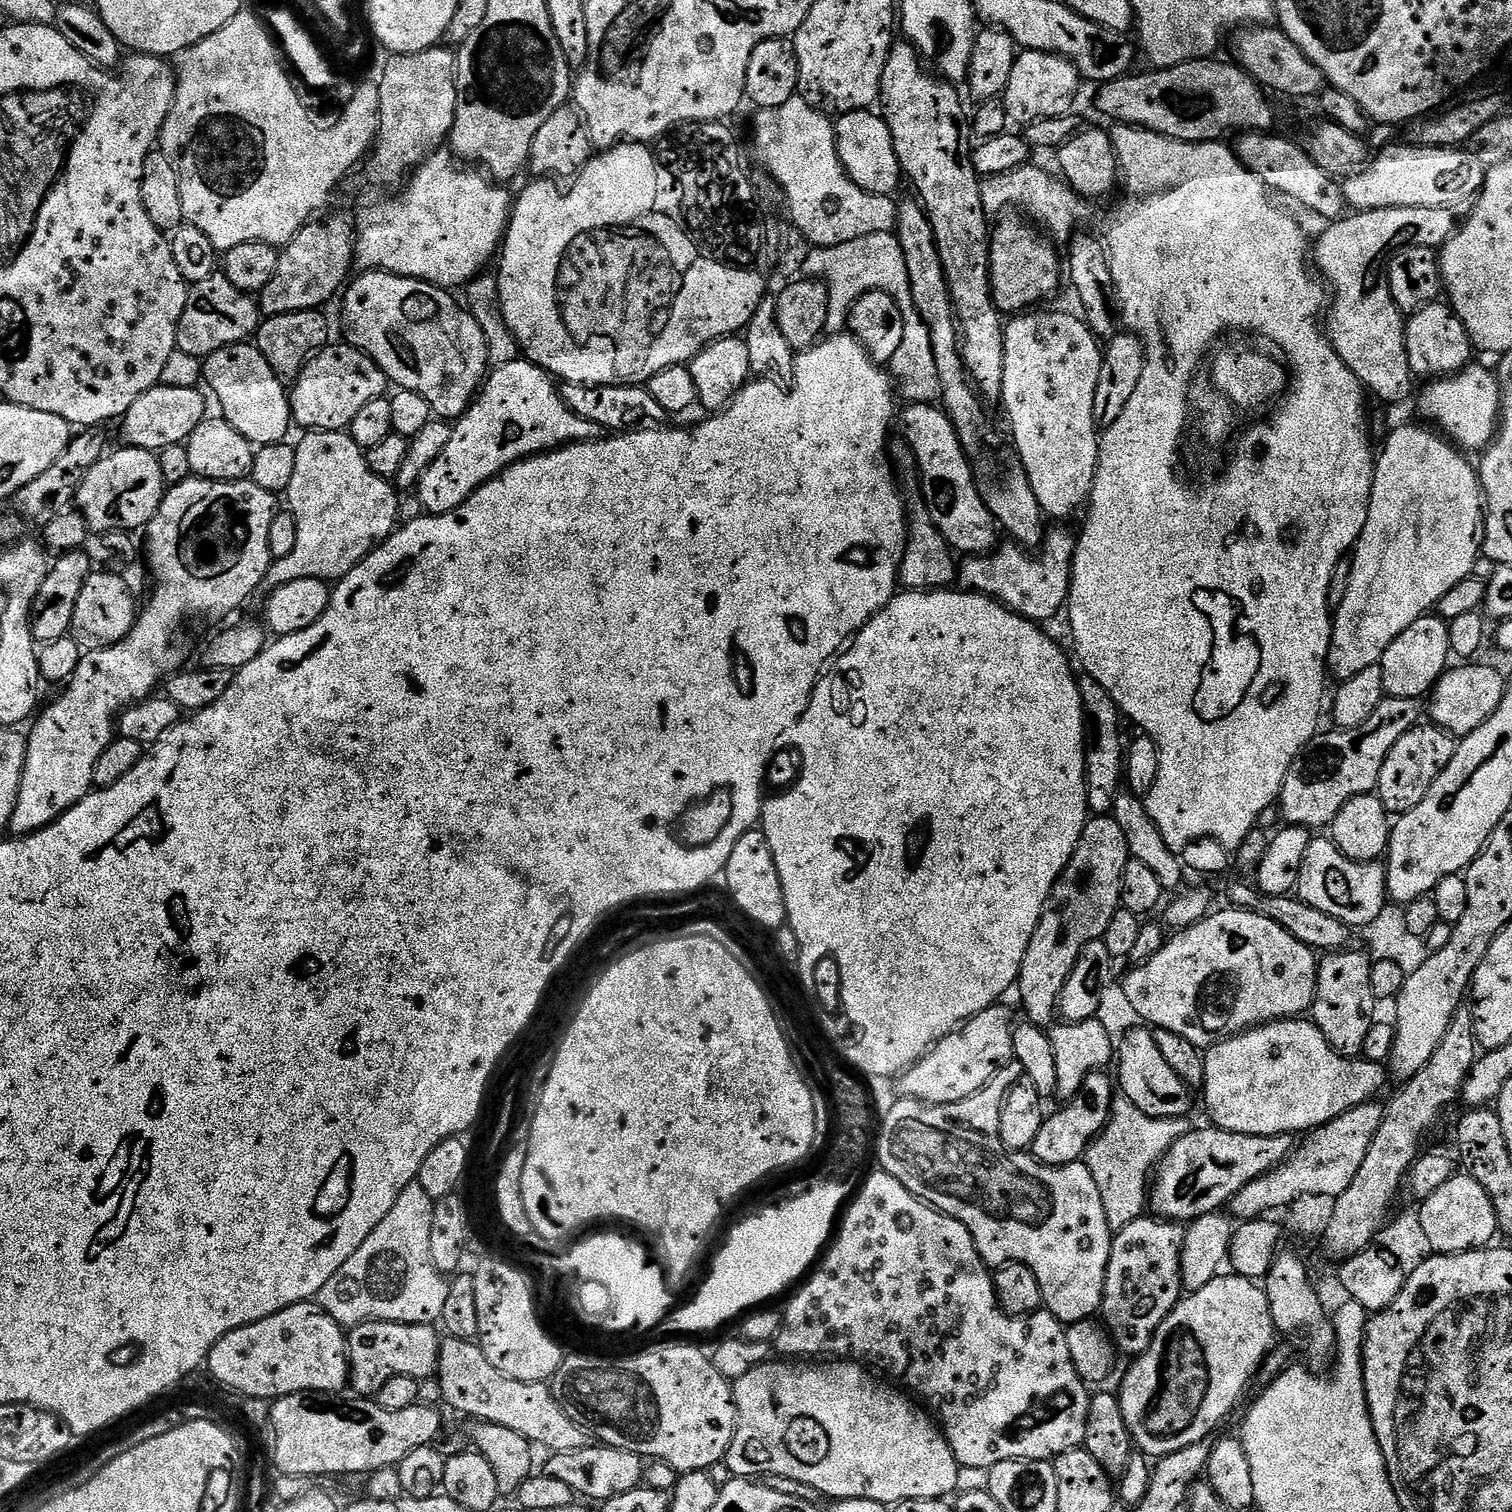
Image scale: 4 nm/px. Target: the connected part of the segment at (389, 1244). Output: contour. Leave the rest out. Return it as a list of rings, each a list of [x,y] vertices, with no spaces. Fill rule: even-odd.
[[[419,1182],[406,1186],[402,1194],[398,1194],[398,1202],[394,1202],[390,1214],[386,1214],[386,1218],[374,1226],[370,1238],[366,1238],[366,1242],[362,1242],[362,1246],[358,1246],[358,1250],[354,1250],[354,1254],[342,1262],[338,1274],[334,1274],[334,1278],[322,1286],[318,1297],[320,1309],[330,1314],[330,1318],[334,1318],[334,1322],[341,1326],[355,1326],[368,1320],[430,1325],[439,1322],[446,1303],[449,1281],[445,1273],[432,1265],[430,1258],[430,1222],[434,1222],[435,1205],[436,1201],[430,1198],[430,1194],[426,1194],[426,1190],[422,1190]]]

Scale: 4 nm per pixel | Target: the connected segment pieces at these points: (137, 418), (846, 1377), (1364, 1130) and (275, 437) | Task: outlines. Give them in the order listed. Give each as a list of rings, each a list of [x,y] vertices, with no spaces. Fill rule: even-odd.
[[[162,383],[146,390],[146,394],[142,394],[138,402],[134,402],[134,406],[130,406],[130,410],[126,410],[126,414],[122,417],[123,443],[129,448],[141,448],[159,454],[166,446],[187,442],[190,434],[194,434],[194,426],[205,420],[209,411],[208,404],[204,401],[205,393],[203,391],[200,393],[199,390],[200,388],[196,386],[187,388]]]
[[[816,1362],[772,1363],[759,1364],[732,1384],[736,1429],[726,1465],[733,1477],[778,1474],[804,1482],[818,1490],[821,1497],[832,1496],[833,1501],[873,1499],[889,1506],[904,1500],[939,1500],[956,1492],[960,1463],[954,1458],[948,1439],[937,1421],[927,1411],[919,1412],[903,1391],[887,1388],[879,1375],[855,1362],[828,1362],[832,1364],[825,1368],[819,1368]]]
[[[1376,1102],[1360,1104],[1329,1124],[1312,1129],[1303,1137],[1304,1145],[1301,1148],[1299,1145],[1277,1168],[1242,1186],[1242,1190],[1228,1201],[1227,1211],[1243,1222],[1263,1217],[1271,1213],[1268,1212],[1271,1208],[1287,1209],[1300,1196],[1341,1196],[1354,1182],[1354,1174],[1358,1174],[1362,1162],[1366,1162],[1366,1150],[1370,1150],[1370,1142],[1374,1142],[1374,1134],[1378,1134],[1378,1126],[1382,1126],[1384,1108],[1378,1105]]]
[[[255,343],[231,344],[222,350],[214,350],[210,355],[203,357],[202,365],[202,380],[204,384],[208,383],[207,391],[209,393],[212,391],[216,395],[216,400],[220,403],[221,408],[219,411],[224,419],[230,422],[230,426],[234,426],[234,430],[238,430],[238,434],[242,434],[242,438],[246,438],[254,446],[263,446],[279,444],[287,437],[284,435],[287,434],[288,427],[293,427],[294,424],[289,393],[282,381],[274,374],[274,370],[270,370],[266,358],[262,358]]]

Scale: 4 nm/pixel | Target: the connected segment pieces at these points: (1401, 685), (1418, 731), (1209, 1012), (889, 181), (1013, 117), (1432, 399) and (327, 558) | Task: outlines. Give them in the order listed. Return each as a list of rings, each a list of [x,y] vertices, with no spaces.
[[[1438,614],[1418,618],[1418,622],[1414,622],[1414,626],[1406,626],[1406,630],[1402,630],[1402,634],[1398,634],[1394,642],[1390,642],[1386,654],[1382,654],[1379,665],[1385,693],[1394,698],[1411,700],[1427,697],[1441,676],[1448,671],[1451,656],[1448,621]]]
[[[1421,722],[1411,728],[1398,742],[1394,742],[1394,750],[1386,754],[1386,762],[1382,762],[1382,774],[1378,795],[1389,814],[1403,814],[1414,810],[1422,798],[1426,798],[1426,790],[1434,786],[1438,774],[1450,766],[1450,758],[1454,758],[1458,740],[1451,732],[1436,727],[1431,722]]]
[[[1228,906],[1225,909],[1225,912],[1213,911],[1194,926],[1177,931],[1173,935],[1176,936],[1173,940],[1172,937],[1165,939],[1163,946],[1156,954],[1144,964],[1135,965],[1131,969],[1133,972],[1125,980],[1122,980],[1122,987],[1127,998],[1130,998],[1131,1005],[1134,1006],[1139,1019],[1145,1025],[1156,1030],[1170,1030],[1174,1034],[1186,1038],[1186,1042],[1194,1042],[1194,1046],[1198,1046],[1202,1050],[1207,1050],[1218,1042],[1228,1040],[1232,1036],[1238,1035],[1239,1032],[1246,1032],[1250,1028],[1255,1028],[1257,1024],[1269,1024],[1271,1020],[1291,1020],[1303,1017],[1311,1009],[1312,1002],[1316,998],[1318,956],[1313,949],[1298,942],[1298,938],[1294,938],[1294,934],[1290,934],[1282,926],[1278,926],[1278,922],[1274,922],[1270,918],[1260,916],[1256,912],[1246,912],[1243,908]]]
[[[872,110],[845,112],[835,121],[837,154],[846,175],[862,190],[874,195],[895,197],[900,188],[900,180],[902,184],[898,154],[894,154],[890,126],[883,115],[876,113],[875,116],[874,113]]]
[[[1021,51],[1014,62],[1014,70],[1010,70],[1010,82],[1006,82],[1006,90],[1002,97],[1009,121],[1013,125],[1027,126],[1038,123],[1042,118],[1058,118],[1069,115],[1073,111],[1072,107],[1076,104],[1076,95],[1080,92],[1080,84],[1082,85],[1080,72],[1067,56],[1049,52]]]
[[[1469,363],[1463,372],[1454,376],[1442,376],[1425,383],[1428,385],[1420,396],[1423,419],[1433,420],[1428,422],[1468,454],[1487,448],[1496,439],[1497,425],[1500,423],[1500,381],[1491,367],[1483,368],[1476,363]]]
[[[309,431],[301,438],[300,444],[295,445],[295,450],[294,478],[290,478],[286,508],[296,519],[298,538],[294,541],[294,550],[290,550],[286,558],[273,560],[269,566],[263,582],[263,587],[268,590],[281,588],[302,578],[338,581],[350,574],[350,570],[354,570],[354,566],[358,566],[358,562],[362,562],[374,549],[379,548],[398,527],[401,497],[397,489],[370,470],[364,457],[365,449],[360,448],[347,431]]]

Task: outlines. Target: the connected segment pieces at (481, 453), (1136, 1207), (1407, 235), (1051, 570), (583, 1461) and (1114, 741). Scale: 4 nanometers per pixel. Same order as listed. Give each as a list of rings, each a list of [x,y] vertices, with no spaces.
[[[523,358],[493,367],[464,415],[452,424],[446,450],[438,454],[430,470],[417,482],[414,496],[420,501],[421,509],[430,516],[452,512],[462,506],[474,490],[519,460],[565,444],[601,439],[599,426],[574,414],[555,386],[549,373]]]
[[[1123,1094],[1112,1097],[1112,1111],[1103,1132],[1088,1145],[1082,1163],[1094,1174],[1098,1182],[1098,1194],[1102,1194],[1102,1206],[1106,1206],[1108,1225],[1114,1230],[1125,1228],[1139,1216],[1145,1215],[1150,1200],[1150,1177],[1155,1173],[1161,1158],[1178,1138],[1190,1130],[1189,1121],[1182,1116],[1158,1118],[1147,1116]]]
[[[1379,208],[1369,212],[1356,210],[1331,221],[1325,227],[1328,229],[1314,240],[1314,268],[1332,295],[1326,308],[1328,341],[1334,346],[1338,358],[1350,366],[1365,389],[1371,395],[1373,392],[1384,404],[1402,403],[1411,394],[1414,383],[1410,362],[1406,358],[1406,316],[1398,310],[1388,289],[1388,261],[1393,252],[1407,248],[1413,241],[1418,246],[1439,249],[1457,231],[1456,214],[1450,208]]]
[[[1056,526],[1053,532],[1051,529],[1045,535],[1042,545],[1044,560],[1035,560],[1031,551],[1015,542],[1001,543],[988,555],[969,555],[958,568],[959,587],[979,592],[981,596],[991,596],[1027,620],[1045,622],[1053,618],[1060,607],[1067,605],[1072,585],[1072,559],[1076,553],[1077,537],[1073,533],[1071,536],[1064,528],[1067,527]]]
[[[593,1446],[574,1450],[573,1452],[554,1452],[547,1457],[542,1468],[543,1475],[558,1478],[566,1482],[577,1497],[585,1496],[585,1501],[603,1502],[610,1498],[618,1498],[618,1494],[626,1494],[630,1490],[641,1487],[644,1476],[645,1461],[630,1450],[618,1450],[607,1446]]]
[[[1087,674],[1079,677],[1082,706],[1084,707],[1084,761],[1086,762],[1086,802],[1092,816],[1111,813],[1116,797],[1124,784],[1124,753],[1126,740],[1120,737],[1122,713],[1103,686]]]

